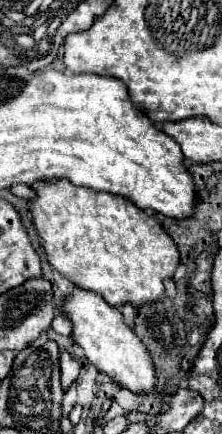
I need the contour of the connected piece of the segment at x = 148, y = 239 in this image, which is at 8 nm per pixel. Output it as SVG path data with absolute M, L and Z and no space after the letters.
M68 179L40 181L30 185L36 197L30 201L32 223L42 239L42 247L48 263L68 277L74 285L94 291L106 299L112 307L132 303L144 305L156 301L164 293L164 279L172 279L180 255L170 239L170 235L156 223L154 217L148 217L142 209L138 209L130 199L118 197L104 191L94 191L86 187L76 187Z

